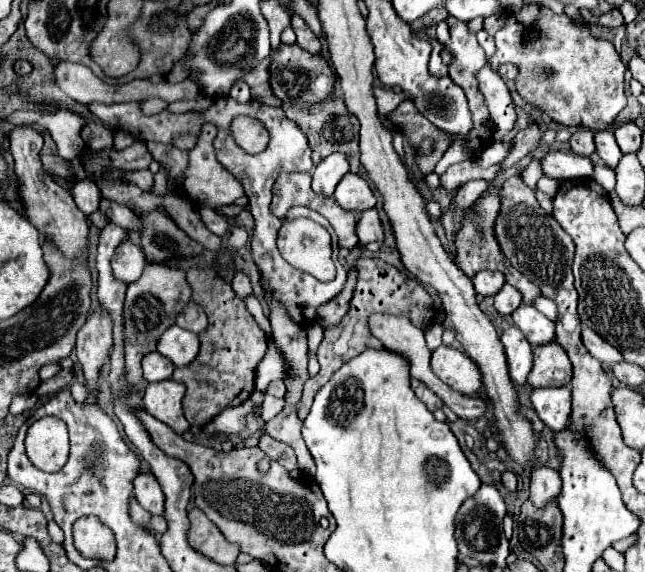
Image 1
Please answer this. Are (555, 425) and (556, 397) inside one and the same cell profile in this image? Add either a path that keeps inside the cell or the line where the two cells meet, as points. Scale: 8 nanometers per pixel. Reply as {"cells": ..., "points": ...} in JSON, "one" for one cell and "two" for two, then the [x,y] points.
{"cells":"one","points":[[551,421]]}

